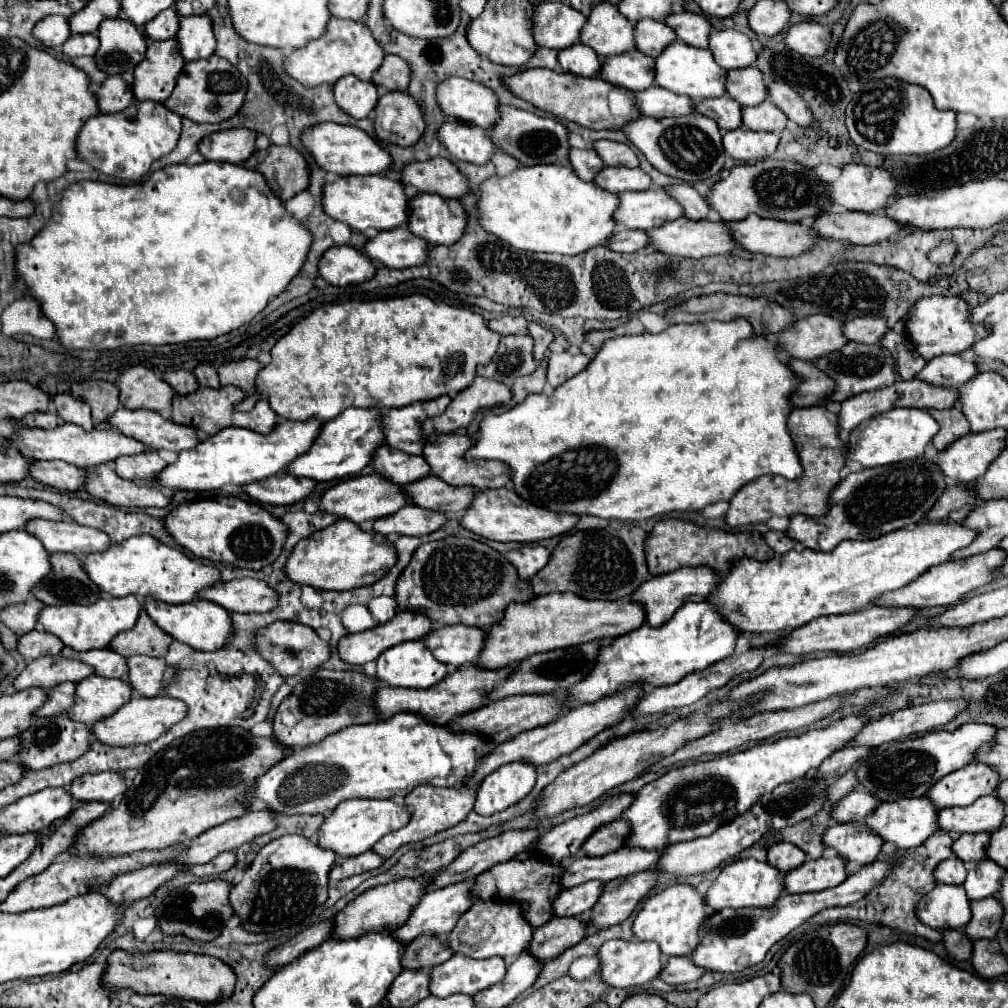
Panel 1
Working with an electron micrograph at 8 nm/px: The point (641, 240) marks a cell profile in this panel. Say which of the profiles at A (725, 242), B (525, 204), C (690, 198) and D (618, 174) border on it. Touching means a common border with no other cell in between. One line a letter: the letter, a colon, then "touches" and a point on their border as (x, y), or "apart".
A: touches (650, 238)
B: touches (612, 235)
C: apart
D: apart

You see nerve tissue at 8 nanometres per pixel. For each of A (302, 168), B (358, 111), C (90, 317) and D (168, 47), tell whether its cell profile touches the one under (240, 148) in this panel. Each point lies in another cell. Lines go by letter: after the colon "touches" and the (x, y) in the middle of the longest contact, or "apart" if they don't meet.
A: touches (249, 157)
B: apart
C: touches (224, 161)
D: apart

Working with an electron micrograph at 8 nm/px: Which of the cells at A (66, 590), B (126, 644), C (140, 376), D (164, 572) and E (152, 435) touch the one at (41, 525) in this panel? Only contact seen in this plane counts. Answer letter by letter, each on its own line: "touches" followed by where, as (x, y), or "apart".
A: touches (66, 552)
B: apart
C: apart
D: touches (96, 552)
E: apart

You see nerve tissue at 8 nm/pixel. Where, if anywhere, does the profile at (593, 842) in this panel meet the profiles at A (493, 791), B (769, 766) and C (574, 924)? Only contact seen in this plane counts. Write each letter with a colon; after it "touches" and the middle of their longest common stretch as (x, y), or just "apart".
A: apart
B: touches (630, 829)
C: apart

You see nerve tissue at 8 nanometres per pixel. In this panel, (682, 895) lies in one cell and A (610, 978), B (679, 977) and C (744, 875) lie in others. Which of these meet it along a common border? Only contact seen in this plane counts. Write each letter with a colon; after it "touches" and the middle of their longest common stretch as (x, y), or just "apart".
A: touches (653, 941)
B: touches (678, 955)
C: touches (706, 903)

